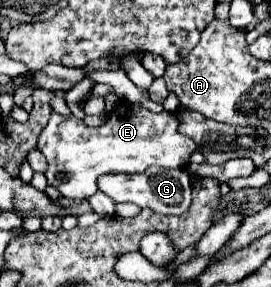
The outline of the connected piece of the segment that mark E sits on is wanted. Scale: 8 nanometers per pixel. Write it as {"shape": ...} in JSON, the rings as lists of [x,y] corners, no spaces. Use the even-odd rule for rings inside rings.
{"shape":[[[121,99],[119,105],[107,115],[107,121],[99,127],[89,127],[85,125],[85,121],[77,119],[77,117],[61,117],[57,113],[51,115],[49,125],[43,129],[39,141],[37,141],[37,149],[45,155],[49,169],[45,171],[45,177],[49,181],[49,185],[53,185],[55,189],[61,191],[63,197],[67,199],[89,199],[91,195],[95,195],[99,191],[97,187],[97,179],[105,173],[143,173],[149,167],[165,167],[165,169],[177,169],[177,167],[187,167],[189,165],[189,157],[197,151],[195,141],[191,141],[191,137],[179,133],[179,121],[173,113],[151,113],[149,109],[145,109],[139,103],[131,103]]]}

